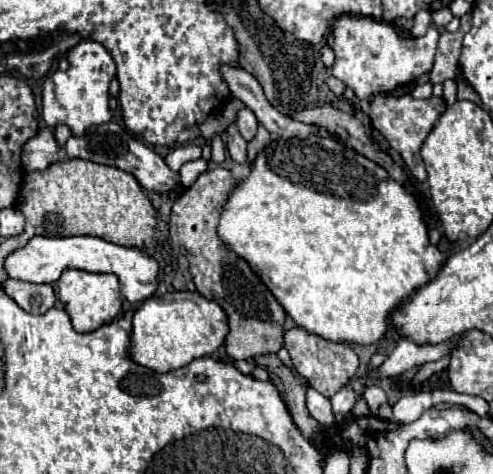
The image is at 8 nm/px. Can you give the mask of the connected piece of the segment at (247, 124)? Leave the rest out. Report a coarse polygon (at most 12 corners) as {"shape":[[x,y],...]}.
{"shape":[[250,107],[238,111],[240,135],[250,141],[256,135],[258,119]]}

